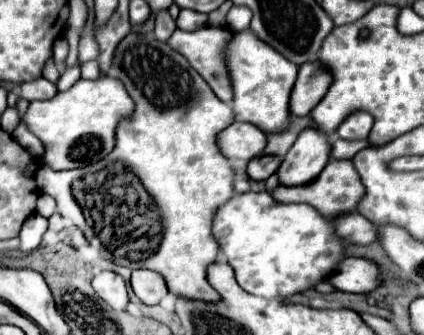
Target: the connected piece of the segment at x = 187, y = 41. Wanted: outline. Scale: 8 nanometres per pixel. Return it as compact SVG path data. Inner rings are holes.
M204 26L204 28L196 30L196 32L184 32L184 30L176 28L172 38L168 40L172 50L176 50L184 58L188 58L190 66L196 68L196 72L208 82L212 92L222 102L230 102L232 100L232 82L230 82L230 72L228 72L226 60L224 60L224 50L226 50L230 40L232 40L232 32L228 28L214 28L214 26Z

